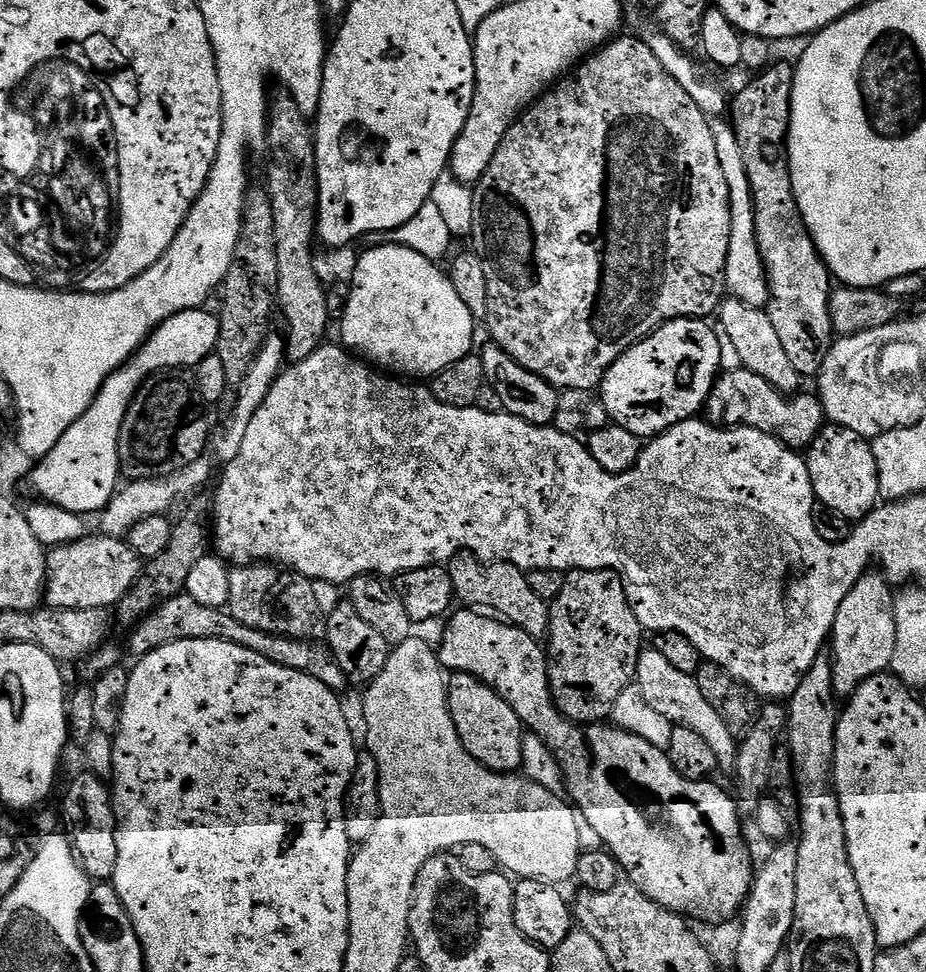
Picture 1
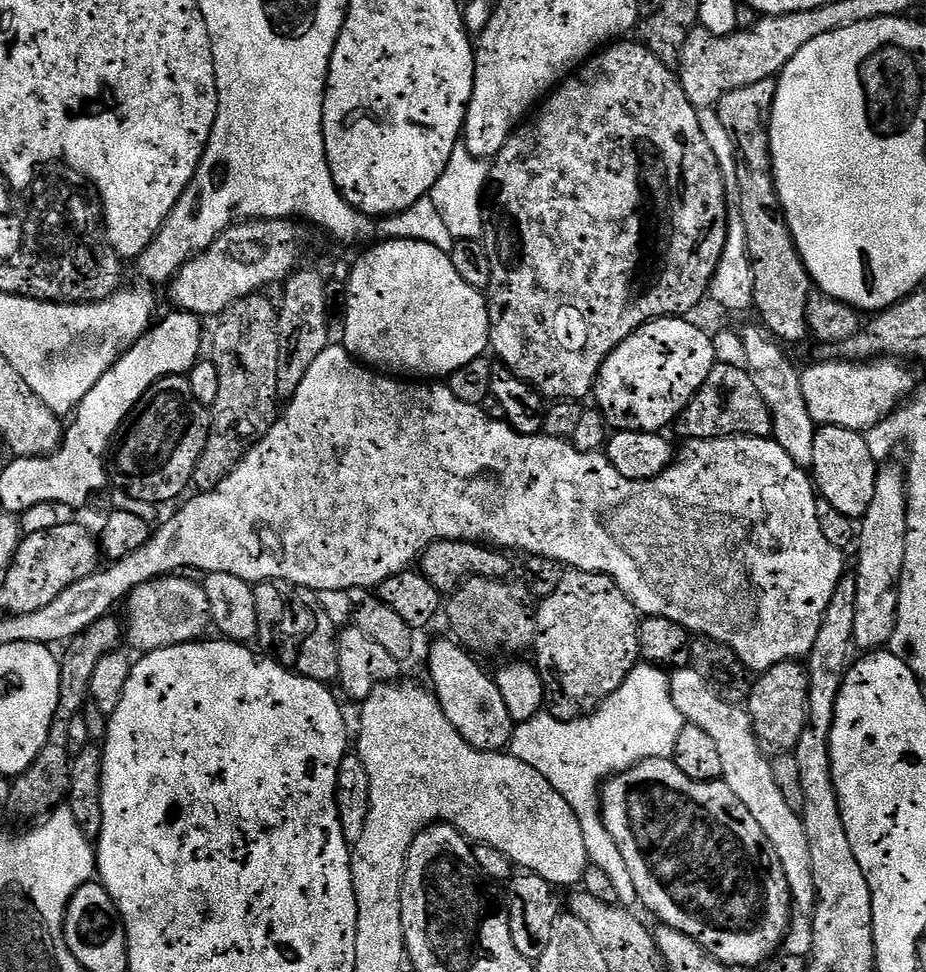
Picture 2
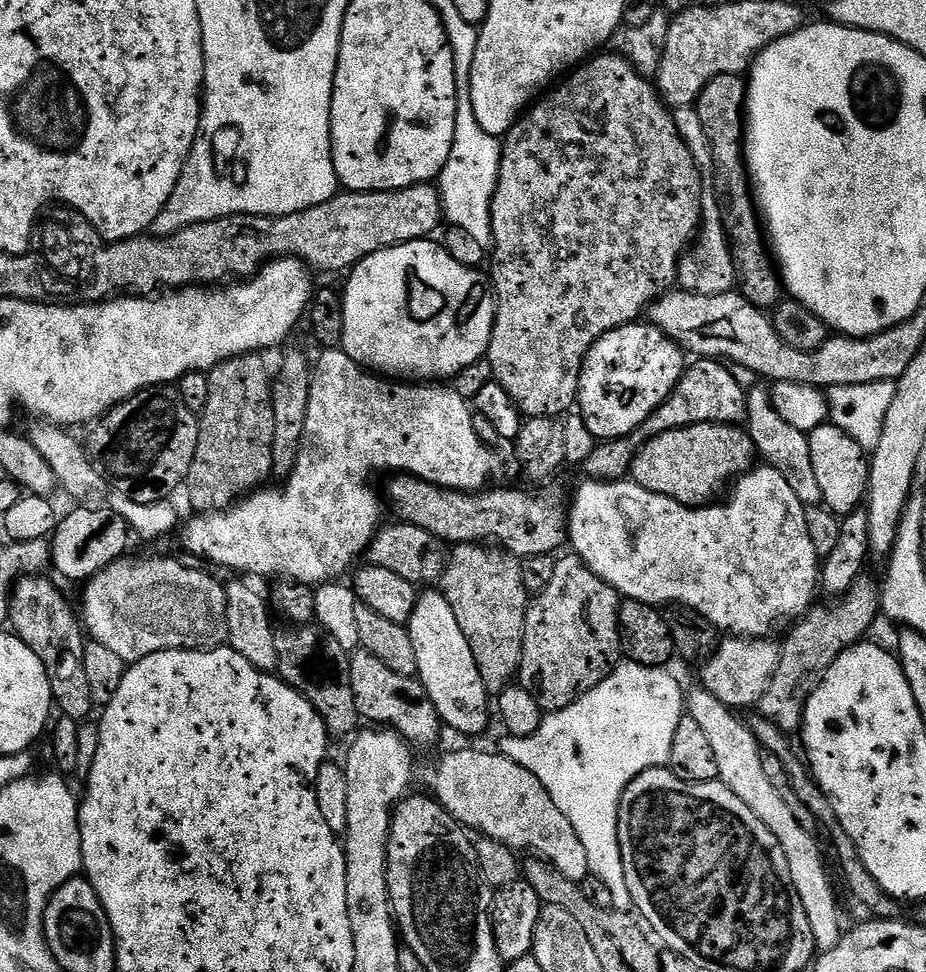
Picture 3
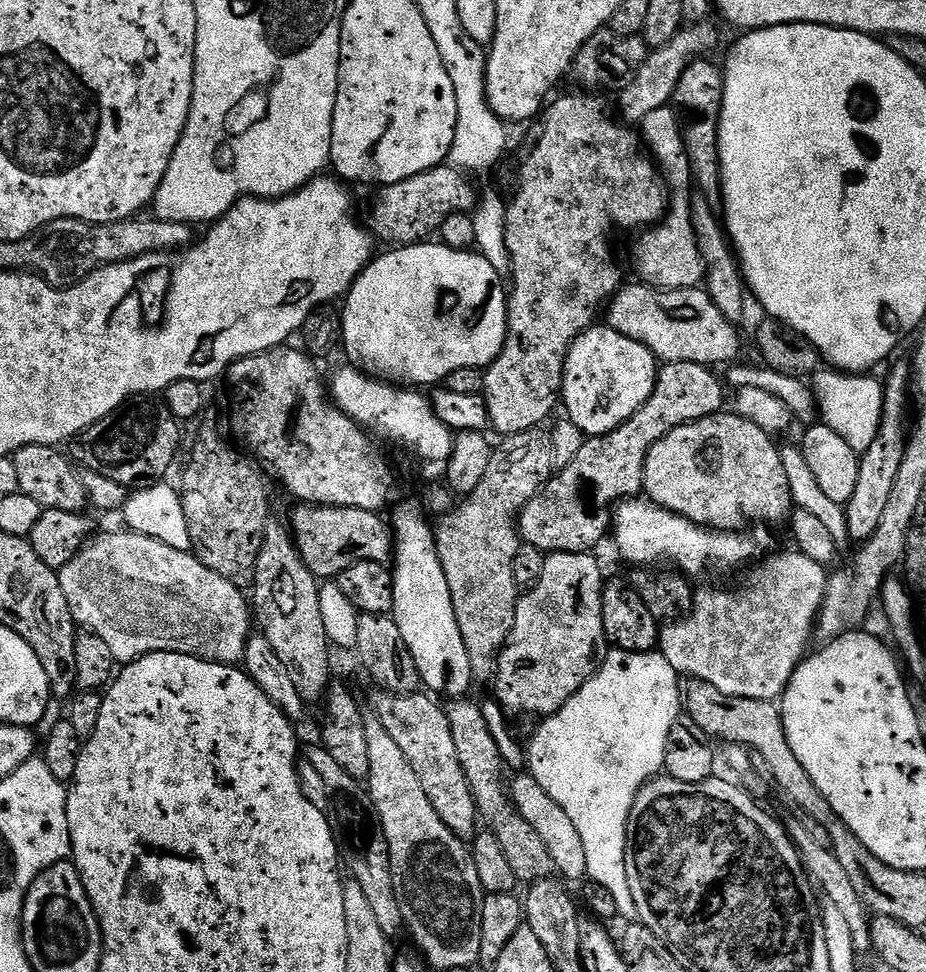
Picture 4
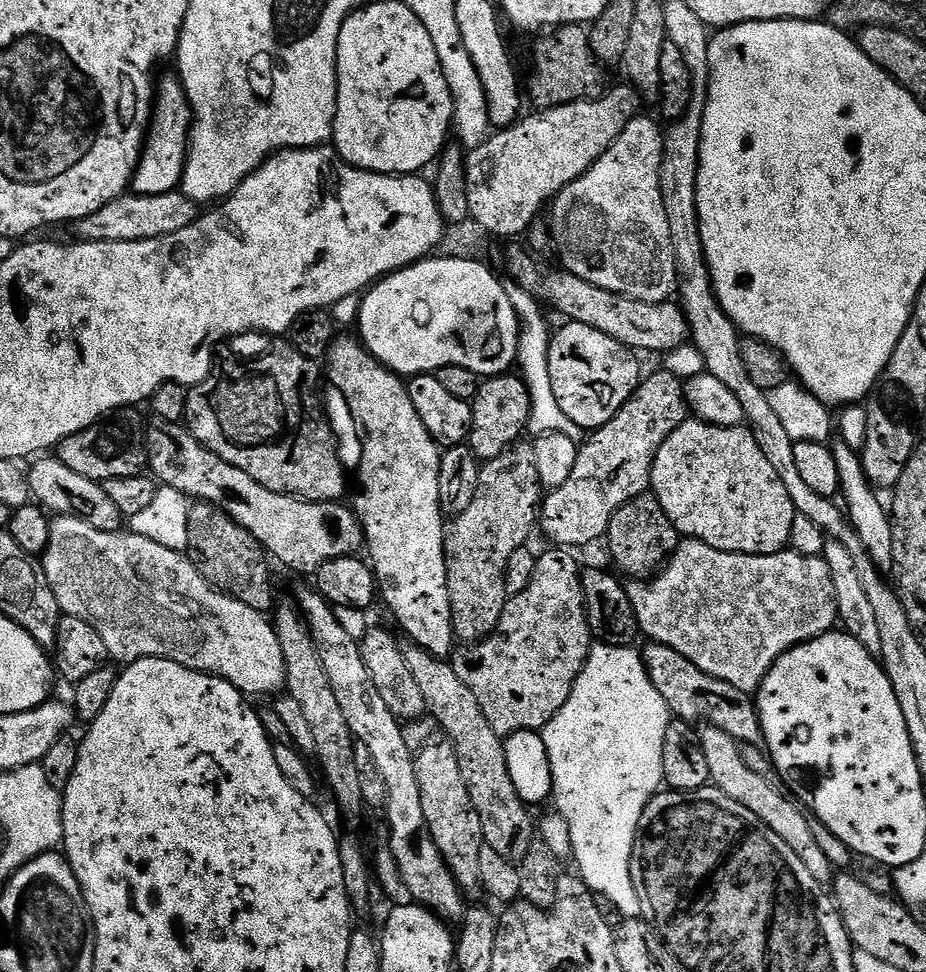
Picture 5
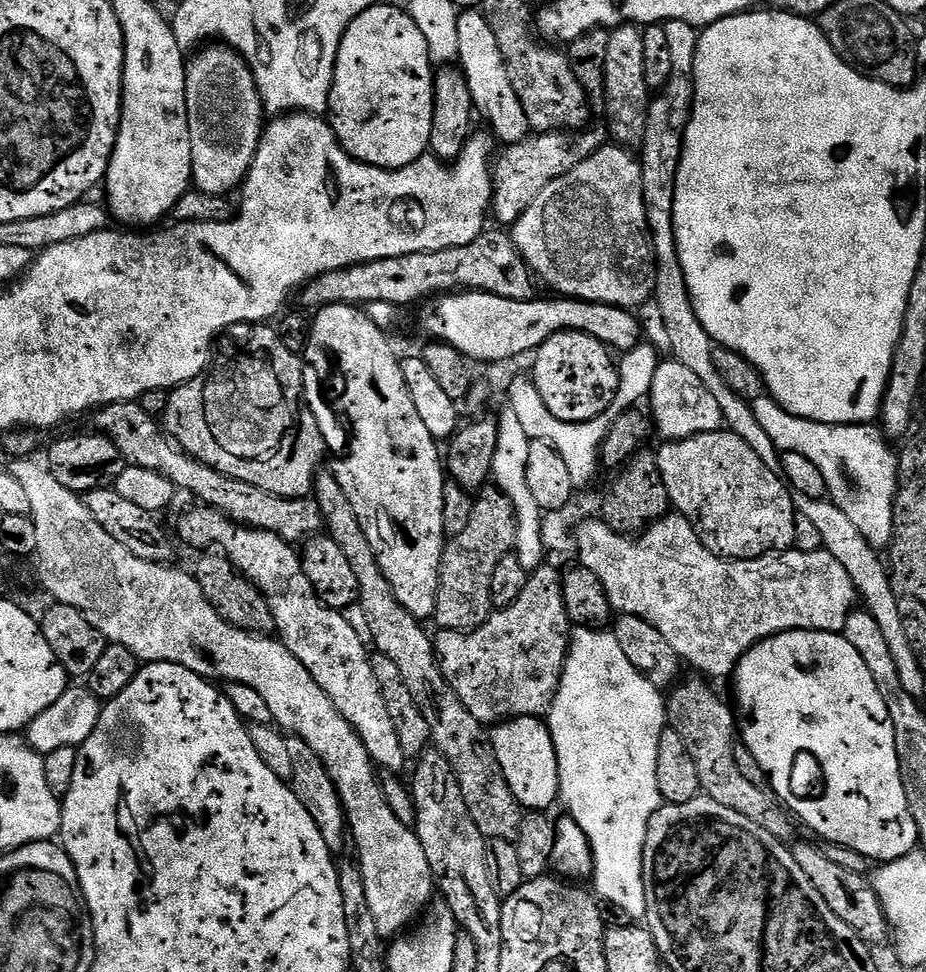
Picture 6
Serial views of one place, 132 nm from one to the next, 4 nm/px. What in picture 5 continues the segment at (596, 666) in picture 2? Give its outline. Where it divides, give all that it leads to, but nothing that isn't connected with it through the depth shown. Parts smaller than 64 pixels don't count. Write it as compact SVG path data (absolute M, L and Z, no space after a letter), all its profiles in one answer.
M568 550L540 552L534 578L522 594L508 597L502 610L502 618L495 632L477 644L457 647L450 657L454 674L462 681L462 686L470 689L470 694L478 698L490 730L501 738L507 738L519 732L540 732L566 706L566 698L574 690L574 682L588 661L593 646L592 631L588 625L588 615L584 605L582 590L582 564L575 560Z

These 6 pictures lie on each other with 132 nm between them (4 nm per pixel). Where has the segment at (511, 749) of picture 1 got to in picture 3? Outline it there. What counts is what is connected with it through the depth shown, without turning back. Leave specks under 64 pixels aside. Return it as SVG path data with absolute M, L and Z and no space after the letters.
M421 591L406 627L418 657L416 676L426 694L430 694L430 702L434 702L441 721L464 736L486 731L490 695L482 684L470 642L466 642L466 634L462 634L462 626L458 626L458 618L454 618L454 610L450 610L450 602L446 602L443 591Z

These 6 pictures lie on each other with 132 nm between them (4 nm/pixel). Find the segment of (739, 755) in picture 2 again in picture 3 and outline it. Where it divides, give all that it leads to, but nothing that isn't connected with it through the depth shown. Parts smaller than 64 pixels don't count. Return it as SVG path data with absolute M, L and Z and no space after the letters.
M702 686L697 692L689 691L686 696L687 715L699 722L708 737L716 761L718 761L719 783L725 784L754 814L766 825L766 830L778 838L782 846L782 854L786 854L786 862L790 862L790 879L794 881L794 890L798 890L798 898L802 898L802 906L806 906L806 918L810 918L810 930L814 930L817 949L827 950L837 944L842 935L840 928L840 904L836 901L836 888L832 885L832 876L824 865L824 852L820 844L808 833L808 828L796 817L797 809L787 795L776 789L770 773L764 769L765 753L751 727L739 720L737 713L728 708Z

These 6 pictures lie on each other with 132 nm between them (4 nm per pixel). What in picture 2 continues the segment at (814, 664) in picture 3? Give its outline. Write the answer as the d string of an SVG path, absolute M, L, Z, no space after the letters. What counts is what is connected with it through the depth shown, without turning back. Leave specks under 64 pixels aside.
M787 660L759 673L746 701L746 711L752 719L752 729L765 753L795 753L798 738L806 726L808 713L808 669L803 663Z

